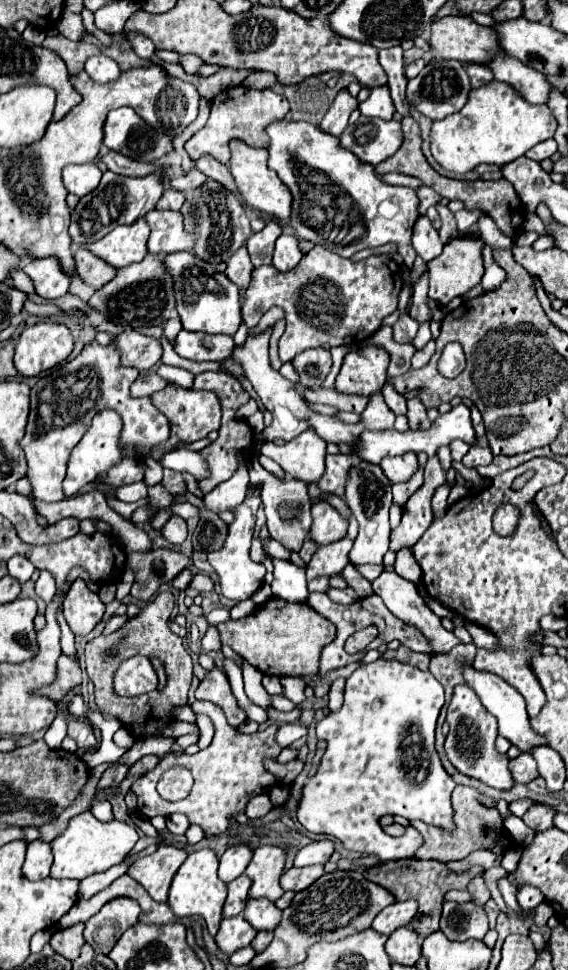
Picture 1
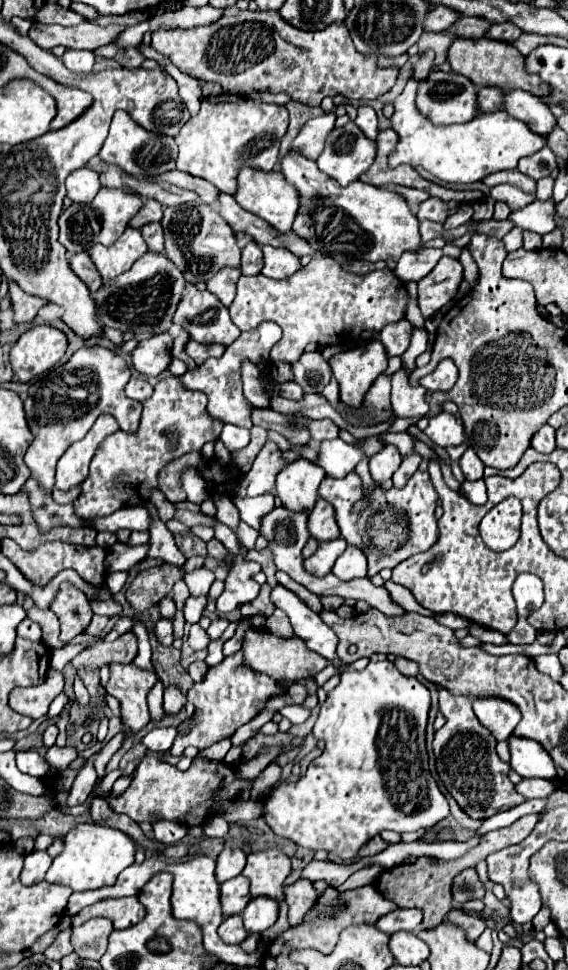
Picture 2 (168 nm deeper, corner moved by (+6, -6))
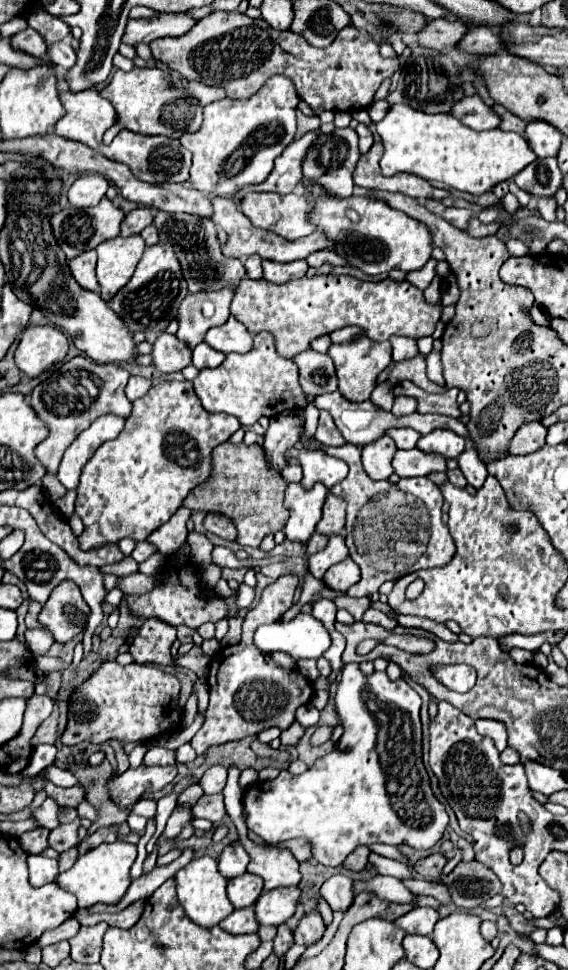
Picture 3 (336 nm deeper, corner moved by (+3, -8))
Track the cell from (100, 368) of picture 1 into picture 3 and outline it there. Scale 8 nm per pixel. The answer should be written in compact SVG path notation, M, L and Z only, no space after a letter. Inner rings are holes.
M75 356L69 362L59 364L35 390L31 392L31 408L49 426L49 436L35 448L35 456L45 464L49 474L57 474L59 462L77 438L79 432L91 426L91 422L103 414L117 414L127 418L131 402L125 396L125 384L129 372L117 364L97 364L85 356Z

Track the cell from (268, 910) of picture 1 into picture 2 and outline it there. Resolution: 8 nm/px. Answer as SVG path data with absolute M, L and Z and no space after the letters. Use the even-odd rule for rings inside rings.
M252 898L242 910L242 918L248 934L262 934L278 920L278 902L270 898Z

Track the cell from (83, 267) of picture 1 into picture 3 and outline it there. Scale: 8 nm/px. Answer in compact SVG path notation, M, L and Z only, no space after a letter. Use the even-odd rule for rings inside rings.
M89 250L89 252L83 252L77 258L73 258L69 262L69 268L71 268L71 274L75 276L75 280L79 282L79 286L83 286L85 290L99 292L99 284L95 278L95 262L97 262L97 254L95 254L95 250Z

